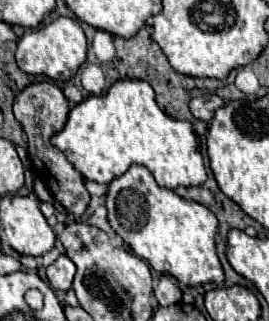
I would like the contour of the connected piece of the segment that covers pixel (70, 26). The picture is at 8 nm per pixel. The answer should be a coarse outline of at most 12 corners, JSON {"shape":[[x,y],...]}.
{"shape":[[69,17],[19,39],[17,65],[69,81],[87,59],[81,25]]}

